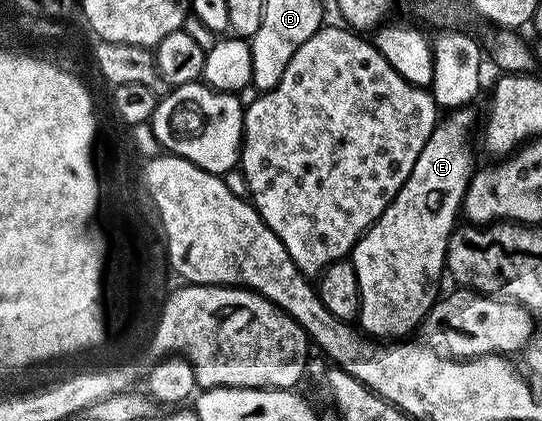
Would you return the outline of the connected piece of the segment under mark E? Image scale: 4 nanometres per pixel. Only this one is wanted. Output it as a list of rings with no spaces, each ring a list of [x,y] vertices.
[[[457,108],[444,117],[430,132],[392,203],[356,241],[350,255],[360,293],[358,326],[376,340],[400,340],[411,335],[408,333],[428,317],[429,308],[441,293],[440,273],[446,270],[448,241],[458,225],[464,193],[474,173],[468,145],[476,114],[472,108]]]

